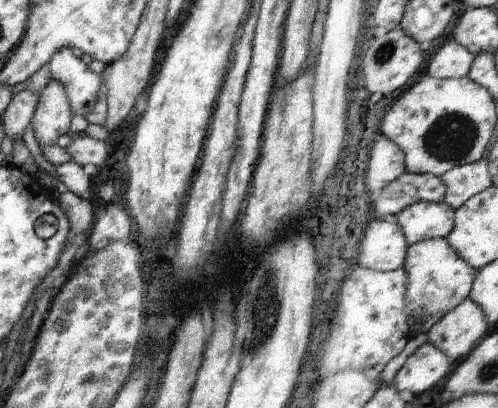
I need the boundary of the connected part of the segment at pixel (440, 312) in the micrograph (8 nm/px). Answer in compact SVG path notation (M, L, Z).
M445 238L426 239L409 245L403 269L408 275L405 308L412 336L427 333L435 322L468 298L478 272L452 250Z

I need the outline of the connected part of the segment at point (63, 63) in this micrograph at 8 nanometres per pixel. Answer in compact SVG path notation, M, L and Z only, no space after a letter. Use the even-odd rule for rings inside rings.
M62 47L52 53L48 64L51 78L61 82L69 96L69 103L78 114L92 112L102 82L100 74L88 68L77 58L70 47Z

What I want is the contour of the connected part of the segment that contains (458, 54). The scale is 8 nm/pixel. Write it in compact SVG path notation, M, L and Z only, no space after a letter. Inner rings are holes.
M450 39L428 63L428 75L437 79L466 77L474 57L464 45Z

